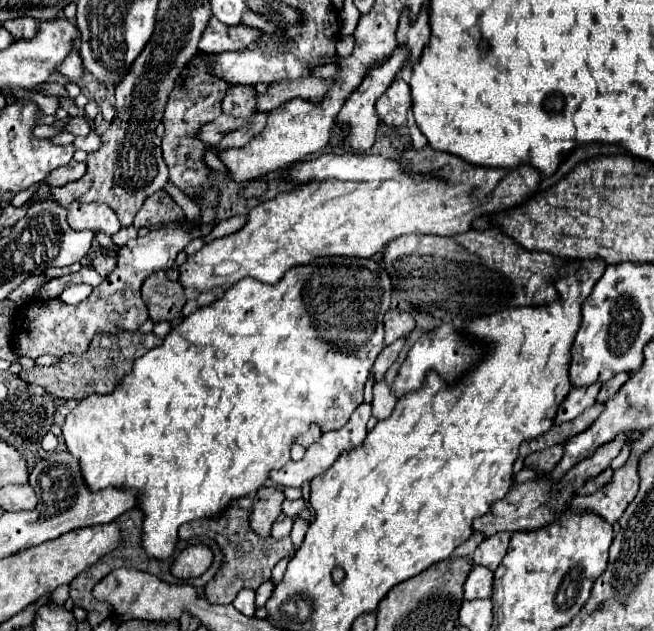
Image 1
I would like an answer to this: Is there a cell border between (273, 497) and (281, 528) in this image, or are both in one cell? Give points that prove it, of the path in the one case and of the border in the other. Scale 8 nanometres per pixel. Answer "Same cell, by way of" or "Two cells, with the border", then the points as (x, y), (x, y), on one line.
Two cells, with the border (270, 537), (272, 524), (274, 524), (274, 522), (276, 522), (276, 520), (283, 513)

